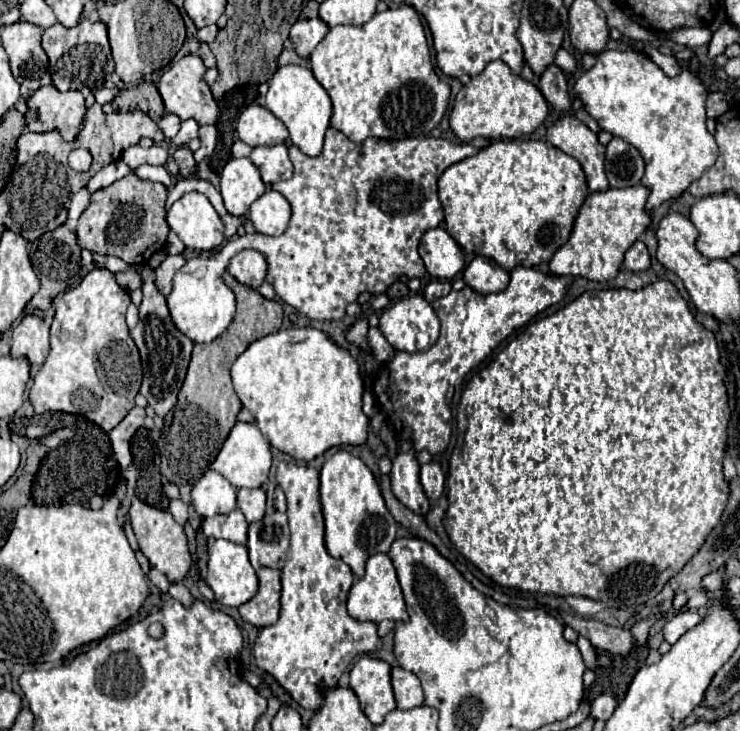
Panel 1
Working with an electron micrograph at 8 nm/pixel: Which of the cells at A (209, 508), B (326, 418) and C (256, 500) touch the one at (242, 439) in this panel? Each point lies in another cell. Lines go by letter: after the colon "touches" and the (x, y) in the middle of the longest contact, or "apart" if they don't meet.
A: touches (226, 479)
B: touches (263, 434)
C: touches (249, 487)

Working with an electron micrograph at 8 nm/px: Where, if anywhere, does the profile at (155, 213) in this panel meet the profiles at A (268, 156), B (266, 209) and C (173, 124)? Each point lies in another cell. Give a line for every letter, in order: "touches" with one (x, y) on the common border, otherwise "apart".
A: apart
B: apart
C: apart

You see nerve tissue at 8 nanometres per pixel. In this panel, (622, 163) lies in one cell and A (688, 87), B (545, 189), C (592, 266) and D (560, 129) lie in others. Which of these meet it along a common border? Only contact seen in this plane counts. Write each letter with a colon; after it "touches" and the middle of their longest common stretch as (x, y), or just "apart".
A: touches (637, 151)
B: apart
C: touches (624, 187)
D: touches (604, 168)

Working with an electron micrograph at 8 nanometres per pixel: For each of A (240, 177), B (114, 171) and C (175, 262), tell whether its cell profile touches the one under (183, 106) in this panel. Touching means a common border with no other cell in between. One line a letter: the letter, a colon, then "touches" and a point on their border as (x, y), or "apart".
A: apart
B: apart
C: apart

